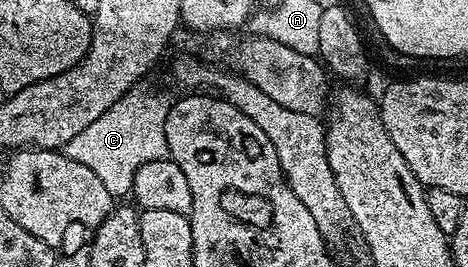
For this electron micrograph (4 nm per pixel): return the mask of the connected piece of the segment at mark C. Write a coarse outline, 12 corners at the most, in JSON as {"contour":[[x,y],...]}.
{"contour":[[120,98],[64,149],[115,198],[167,159],[167,101]]}

